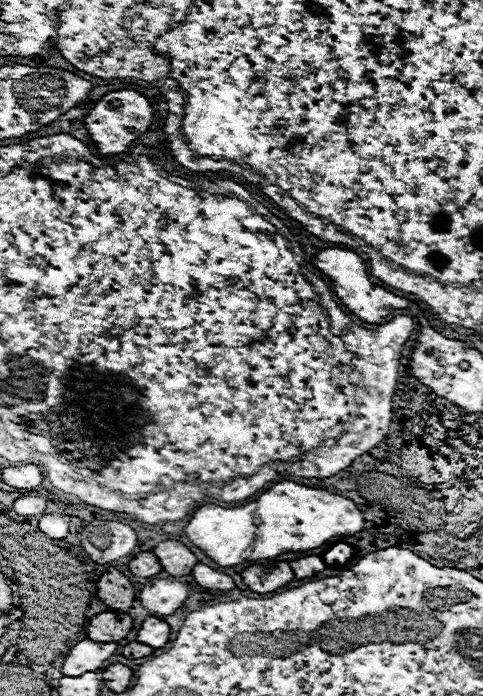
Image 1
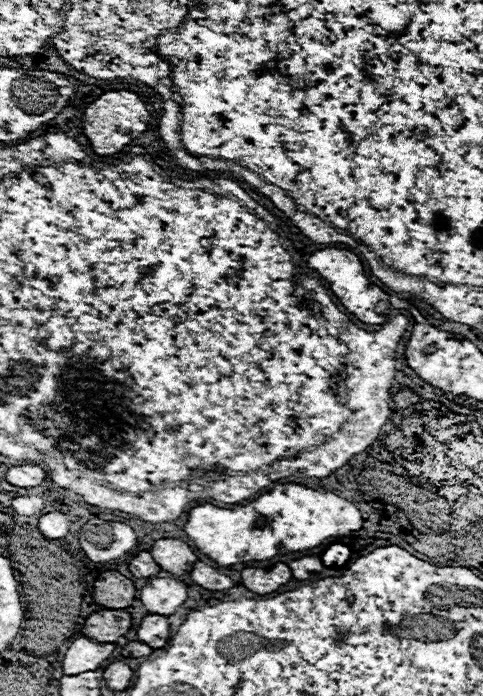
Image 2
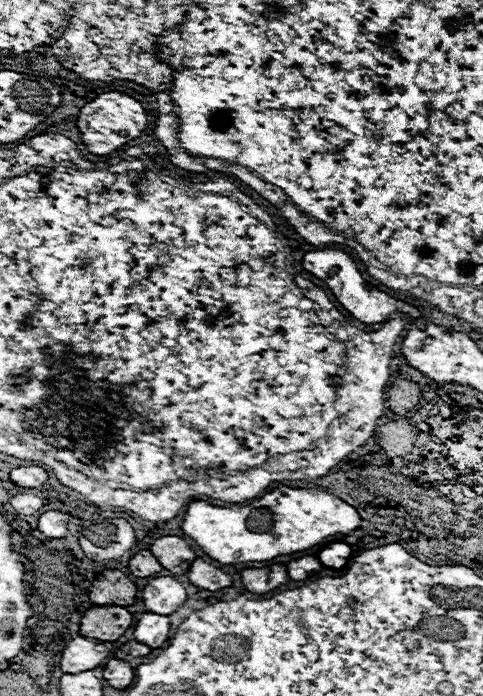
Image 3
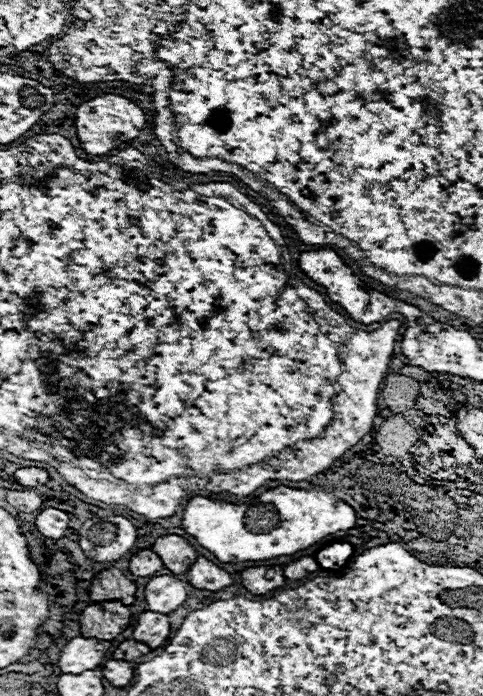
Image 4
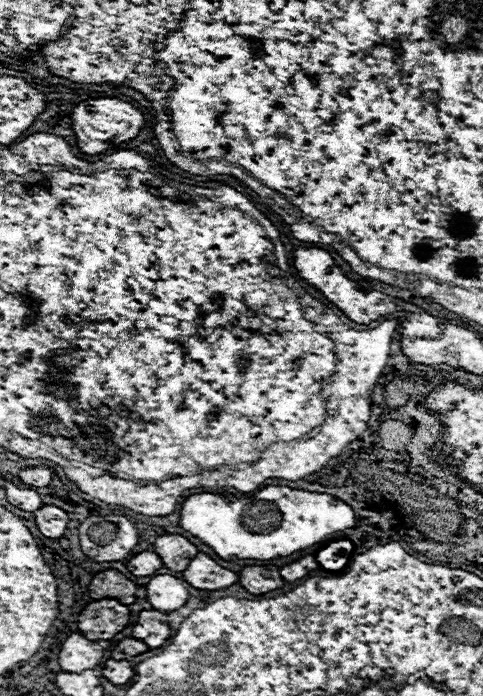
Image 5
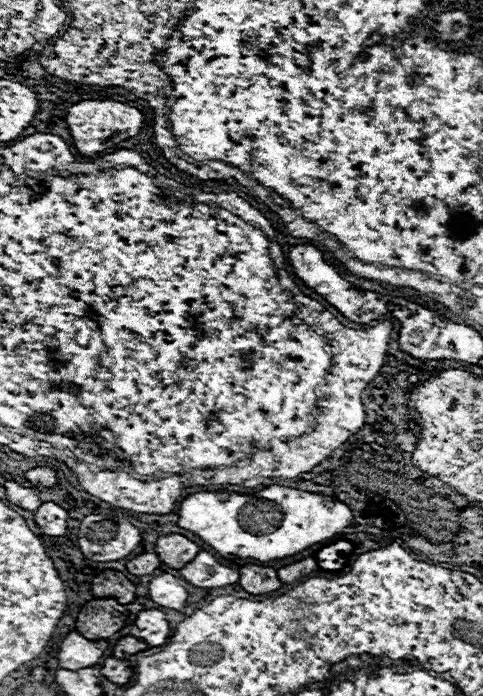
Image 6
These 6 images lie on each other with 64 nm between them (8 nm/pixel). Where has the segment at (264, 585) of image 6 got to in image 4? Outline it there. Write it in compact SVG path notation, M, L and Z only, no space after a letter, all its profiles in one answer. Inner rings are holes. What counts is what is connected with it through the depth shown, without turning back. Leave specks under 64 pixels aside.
M258 566L242 570L242 586L252 594L266 594L274 588L284 586L284 570L280 566Z

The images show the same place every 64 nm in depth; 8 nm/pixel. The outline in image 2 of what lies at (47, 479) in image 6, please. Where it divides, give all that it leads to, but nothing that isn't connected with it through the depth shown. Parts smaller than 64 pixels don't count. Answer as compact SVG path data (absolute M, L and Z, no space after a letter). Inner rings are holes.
M36 464L12 466L6 470L6 482L18 488L34 488L46 480L46 472Z

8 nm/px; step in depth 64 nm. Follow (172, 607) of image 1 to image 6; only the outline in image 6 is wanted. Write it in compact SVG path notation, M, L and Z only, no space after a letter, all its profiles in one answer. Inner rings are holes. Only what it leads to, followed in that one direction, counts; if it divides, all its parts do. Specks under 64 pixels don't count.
M160 574L148 584L148 596L162 608L180 610L186 606L188 592L182 586L182 580L172 574Z

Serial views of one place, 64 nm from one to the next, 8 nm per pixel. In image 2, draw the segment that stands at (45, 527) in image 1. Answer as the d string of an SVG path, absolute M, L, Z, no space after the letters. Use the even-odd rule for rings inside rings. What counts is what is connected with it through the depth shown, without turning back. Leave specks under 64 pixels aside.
M48 512L40 518L38 528L46 538L58 540L58 538L64 538L68 534L68 518L60 512Z

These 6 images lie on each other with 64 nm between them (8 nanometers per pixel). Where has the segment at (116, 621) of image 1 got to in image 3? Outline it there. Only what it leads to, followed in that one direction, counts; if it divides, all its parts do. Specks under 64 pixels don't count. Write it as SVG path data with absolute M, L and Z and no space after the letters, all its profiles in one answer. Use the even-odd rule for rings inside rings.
M116 606L90 608L80 622L80 634L84 638L96 638L102 642L118 640L128 628L130 628L130 612L126 608Z

